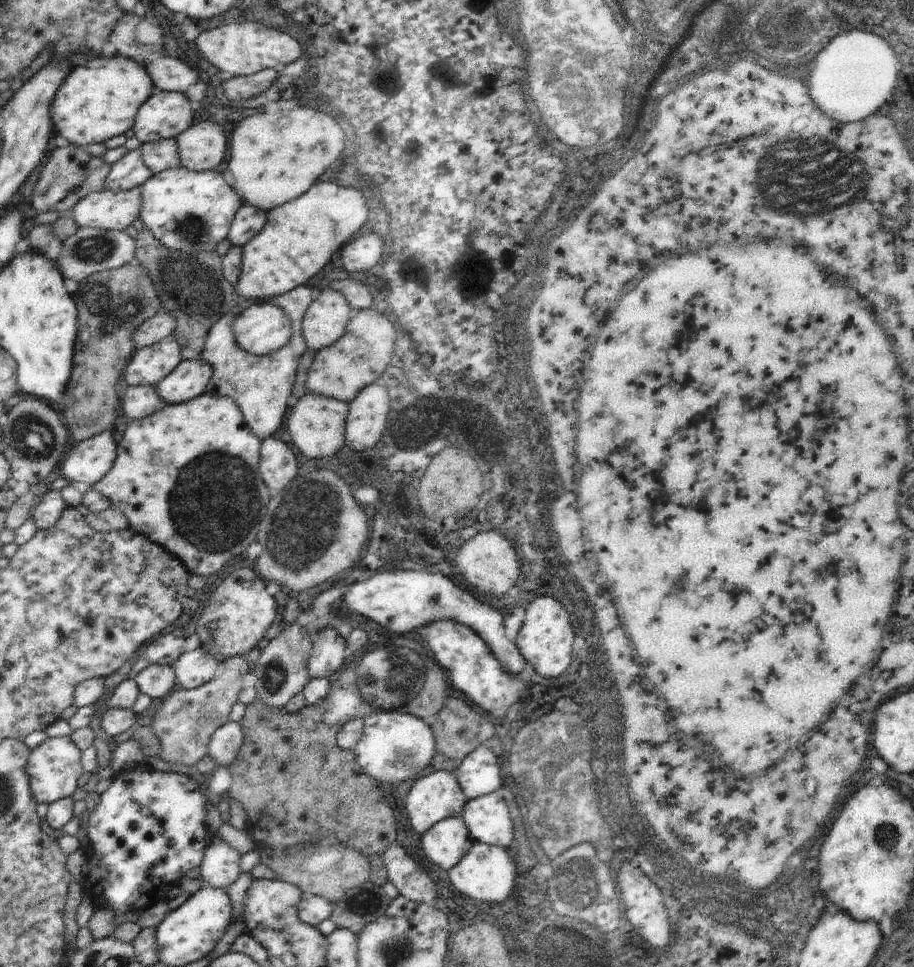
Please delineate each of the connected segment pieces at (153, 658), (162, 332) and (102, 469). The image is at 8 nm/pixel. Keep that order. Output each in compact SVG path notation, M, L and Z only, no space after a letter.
M179 633L158 636L143 650L141 658L153 664L173 665L184 653L185 638Z
M155 314L143 322L133 334L136 350L156 344L175 332L176 320L172 314Z
M108 429L74 446L62 464L62 477L70 484L84 482L90 486L102 480L117 455L117 443L112 434L113 429Z

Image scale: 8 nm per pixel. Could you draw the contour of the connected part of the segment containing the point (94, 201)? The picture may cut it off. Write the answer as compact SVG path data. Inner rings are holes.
M141 185L127 191L102 190L85 196L70 212L79 227L124 231L141 215Z

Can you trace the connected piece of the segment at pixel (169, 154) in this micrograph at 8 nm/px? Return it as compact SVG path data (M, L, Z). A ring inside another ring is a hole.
M174 137L141 143L144 164L153 174L181 166L179 148Z

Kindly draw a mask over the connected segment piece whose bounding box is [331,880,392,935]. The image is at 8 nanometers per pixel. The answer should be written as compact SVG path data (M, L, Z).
M368 880L361 887L346 892L334 905L331 919L337 928L348 929L358 935L367 924L382 916L391 901L382 887Z

